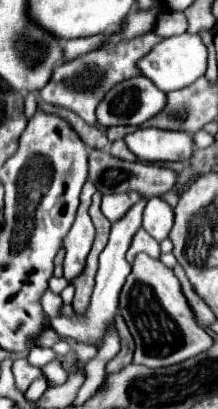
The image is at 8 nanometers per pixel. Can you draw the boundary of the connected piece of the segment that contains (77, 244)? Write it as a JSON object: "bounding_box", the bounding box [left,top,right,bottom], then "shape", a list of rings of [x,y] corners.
{"bounding_box":[63,181,97,281],"shape":[[[87,181],[83,185],[81,205],[77,209],[77,217],[73,221],[71,231],[63,239],[63,247],[67,251],[65,261],[63,261],[67,281],[71,281],[81,273],[94,242],[96,230],[87,209],[89,209],[89,203],[91,203],[91,195],[95,191],[97,189],[95,189],[95,185],[91,181]]]}

